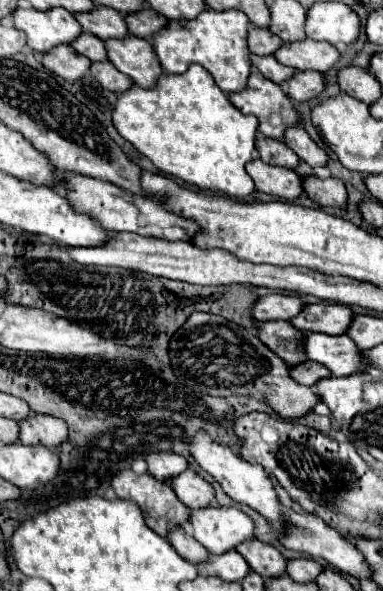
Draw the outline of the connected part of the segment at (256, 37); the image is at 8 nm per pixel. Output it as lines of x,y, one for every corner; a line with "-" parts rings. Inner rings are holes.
250,28
248,30
248,50
258,56
270,56
282,46
282,40
274,36
268,28

